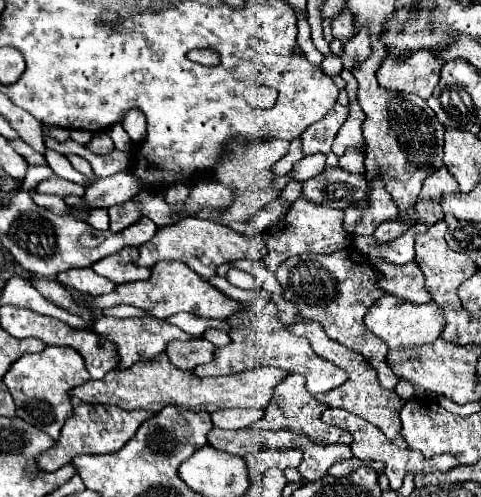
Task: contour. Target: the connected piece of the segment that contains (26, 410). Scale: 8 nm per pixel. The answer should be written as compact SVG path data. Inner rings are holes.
M45 347L43 353L23 355L11 365L7 375L3 377L15 399L17 415L27 423L39 427L41 431L49 433L53 439L59 437L67 415L71 415L73 411L69 391L89 379L91 377L87 375L83 357L73 347Z

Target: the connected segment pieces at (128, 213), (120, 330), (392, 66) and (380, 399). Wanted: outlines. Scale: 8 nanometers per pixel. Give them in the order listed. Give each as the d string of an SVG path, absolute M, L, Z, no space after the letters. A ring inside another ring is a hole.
M127 201L127 203L123 203L123 205L111 207L111 209L109 209L109 217L111 217L111 227L109 227L109 229L111 229L113 233L119 233L119 231L123 231L125 227L137 223L141 215L139 215L135 203L133 203L133 201Z
M99 315L95 319L95 325L93 325L93 331L107 337L109 341L113 341L117 345L117 351L119 351L119 367L125 369L125 367L131 367L135 365L137 361L143 361L143 359L153 359L155 355L159 355L161 351L167 349L167 343L173 341L173 339L189 339L191 335L187 335L185 331L181 331L179 327L171 325L169 321L165 319L157 319L157 317L143 317L143 319L115 319L115 317L105 317L105 315Z
M415 51L415 55L407 55L403 63L385 57L377 71L377 81L383 89L415 93L421 99L429 99L439 83L441 67L441 59L429 51Z
M299 321L299 323L291 325L289 331L291 331L293 335L303 335L303 337L307 337L307 339L311 341L313 351L315 351L319 357L323 357L323 359L335 363L337 367L345 369L347 375L349 375L347 383L343 383L341 387L331 389L331 391L319 395L319 397L317 397L319 401L327 403L329 407L347 409L349 413L353 413L353 415L357 415L357 417L361 417L361 419L365 419L365 421L375 423L375 425L387 435L387 439L391 439L391 441L393 441L395 445L399 445L401 449L407 447L407 443L405 443L405 439L403 439L403 435L401 435L401 419L399 419L399 413L401 413L401 409L403 409L405 399L401 399L393 389L381 387L381 383L379 383L379 379L377 379L377 371L363 359L363 355L357 355L355 351L351 351L351 349L347 349L347 347L335 343L333 339L329 339L329 335L323 331L321 323L315 323L315 321Z

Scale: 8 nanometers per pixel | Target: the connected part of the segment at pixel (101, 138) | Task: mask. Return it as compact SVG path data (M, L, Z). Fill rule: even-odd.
M99 131L99 133L95 133L95 137L93 137L93 141L87 145L95 155L107 155L107 153L111 153L115 147L113 147L113 141L109 139L109 135L107 133L103 133L103 131Z

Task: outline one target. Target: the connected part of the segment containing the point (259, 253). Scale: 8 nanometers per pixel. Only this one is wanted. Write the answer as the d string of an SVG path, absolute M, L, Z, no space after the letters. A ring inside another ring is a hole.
M187 217L175 225L161 227L149 243L139 247L137 263L139 263L139 267L153 267L157 261L175 259L175 261L183 261L185 265L189 265L203 279L211 279L211 277L215 277L217 265L235 261L233 267L251 273L263 287L263 263L255 263L255 261L263 261L265 255L267 255L267 245L265 245L265 237L261 233L247 237L247 235L233 231L227 225ZM237 259L243 259L243 261L237 261ZM245 259L251 259L251 261L245 261Z

